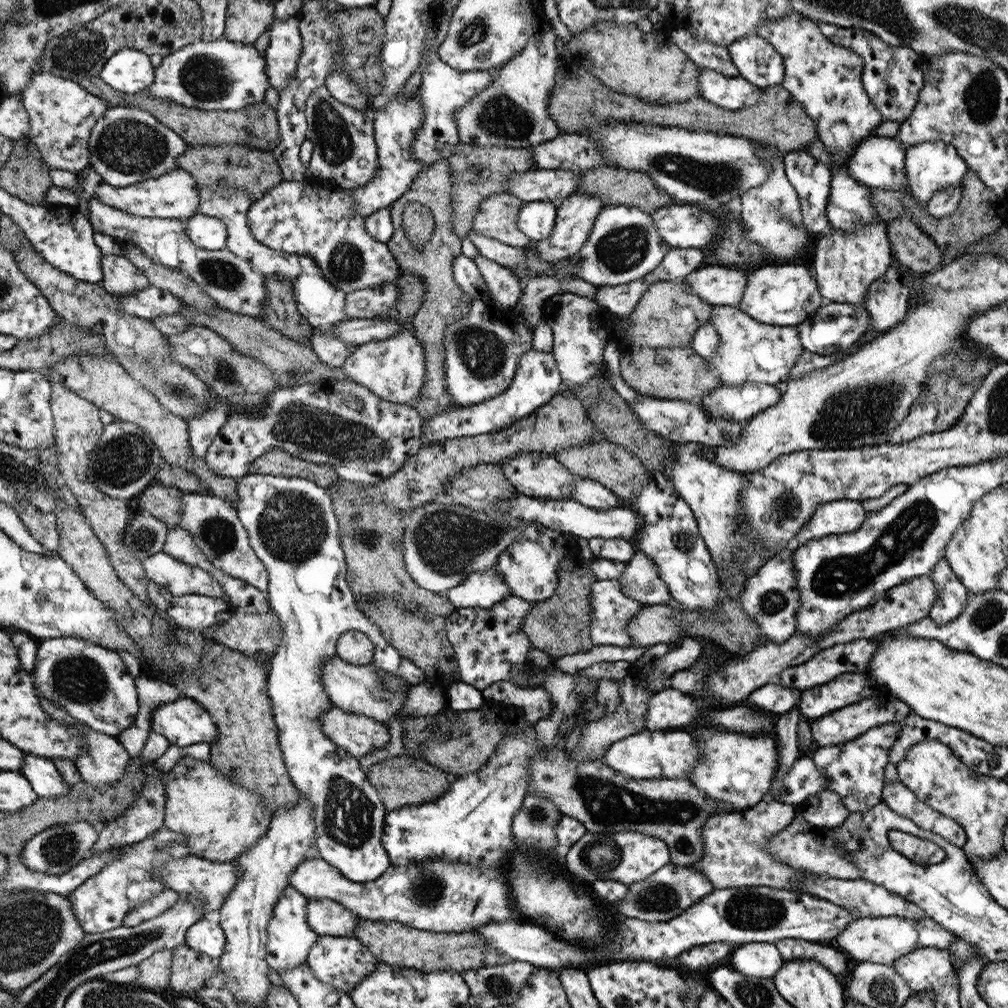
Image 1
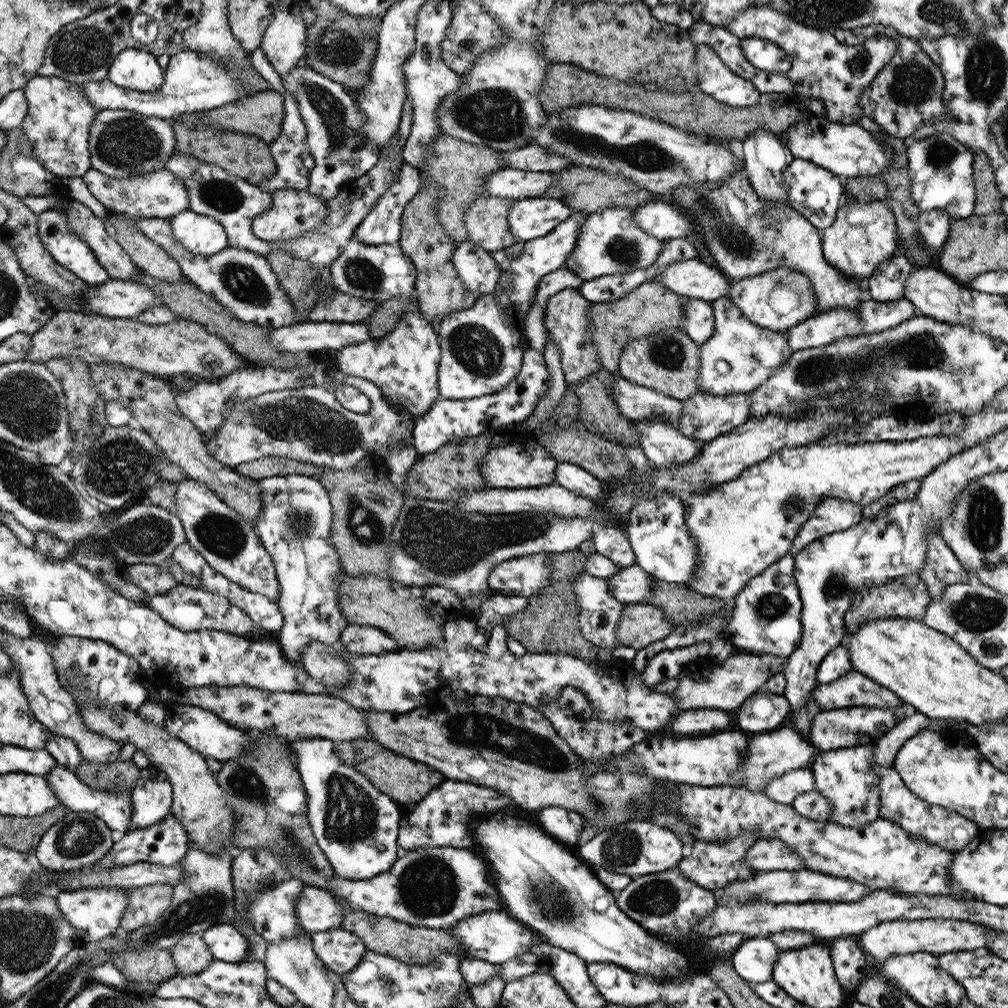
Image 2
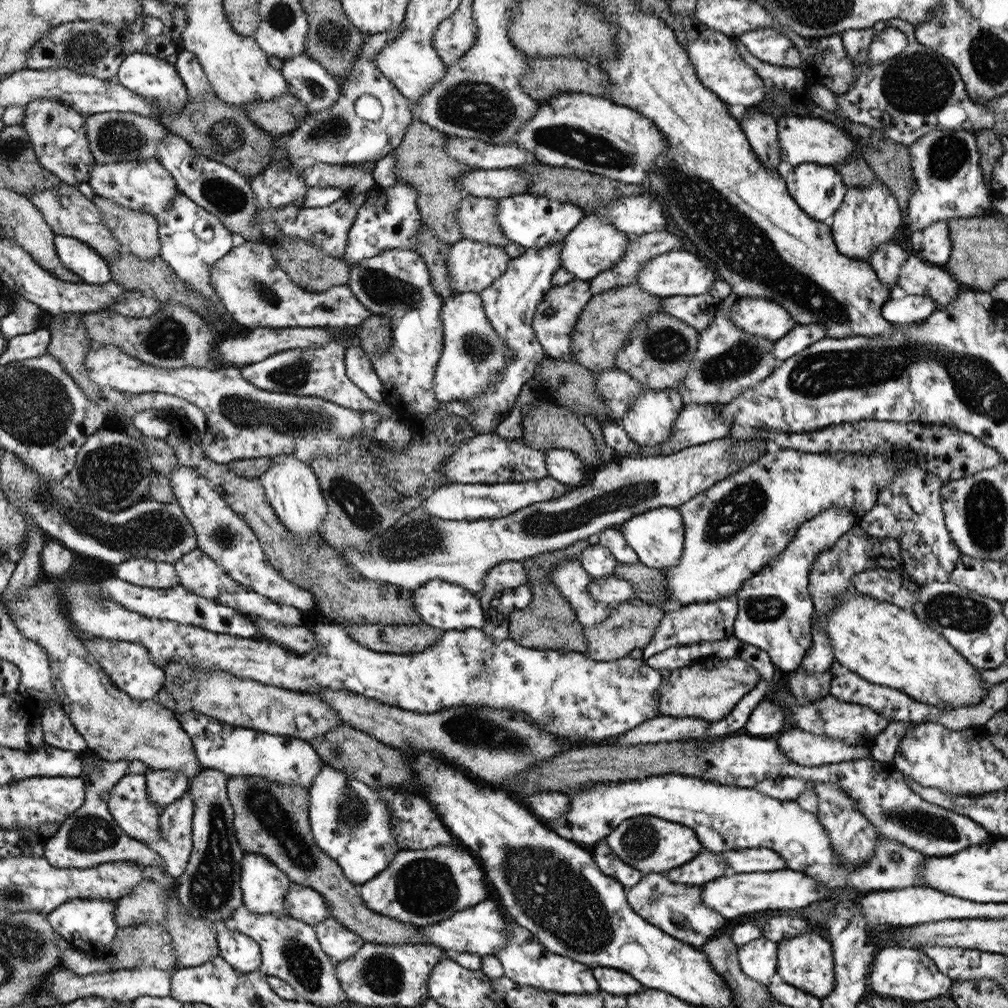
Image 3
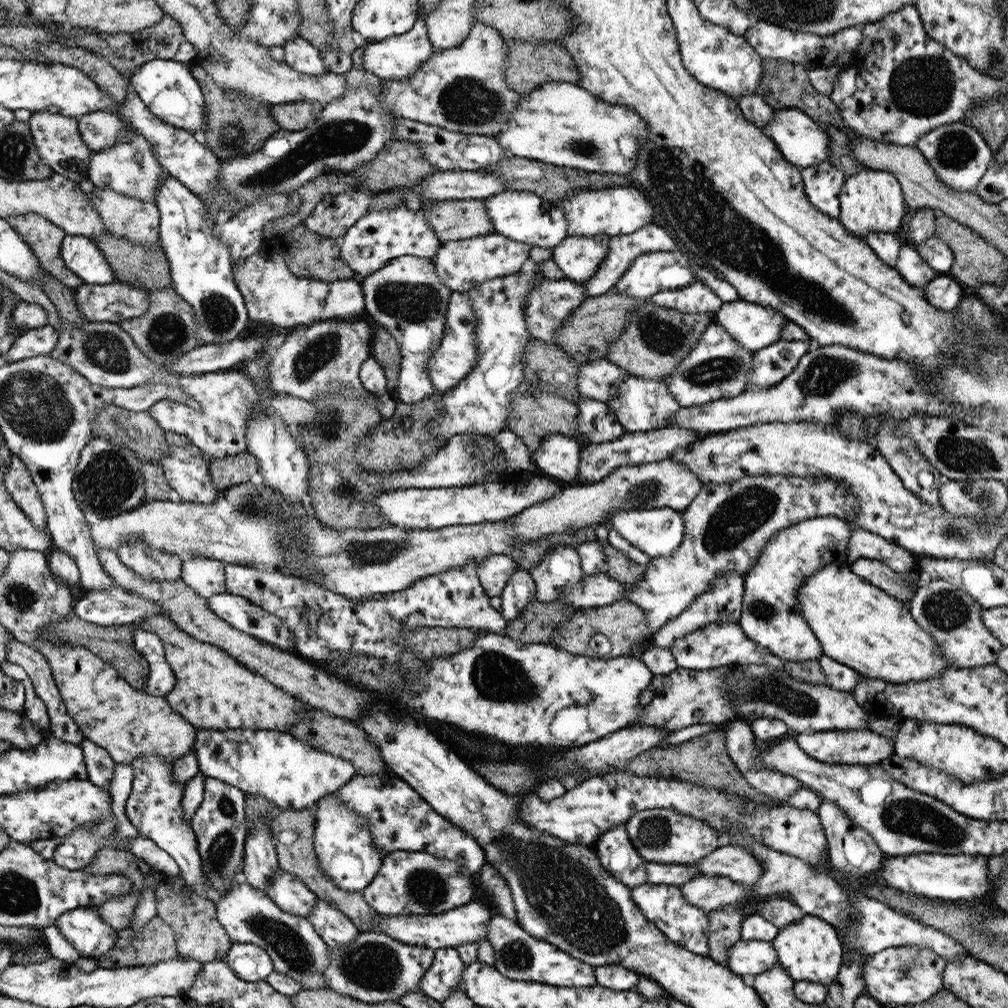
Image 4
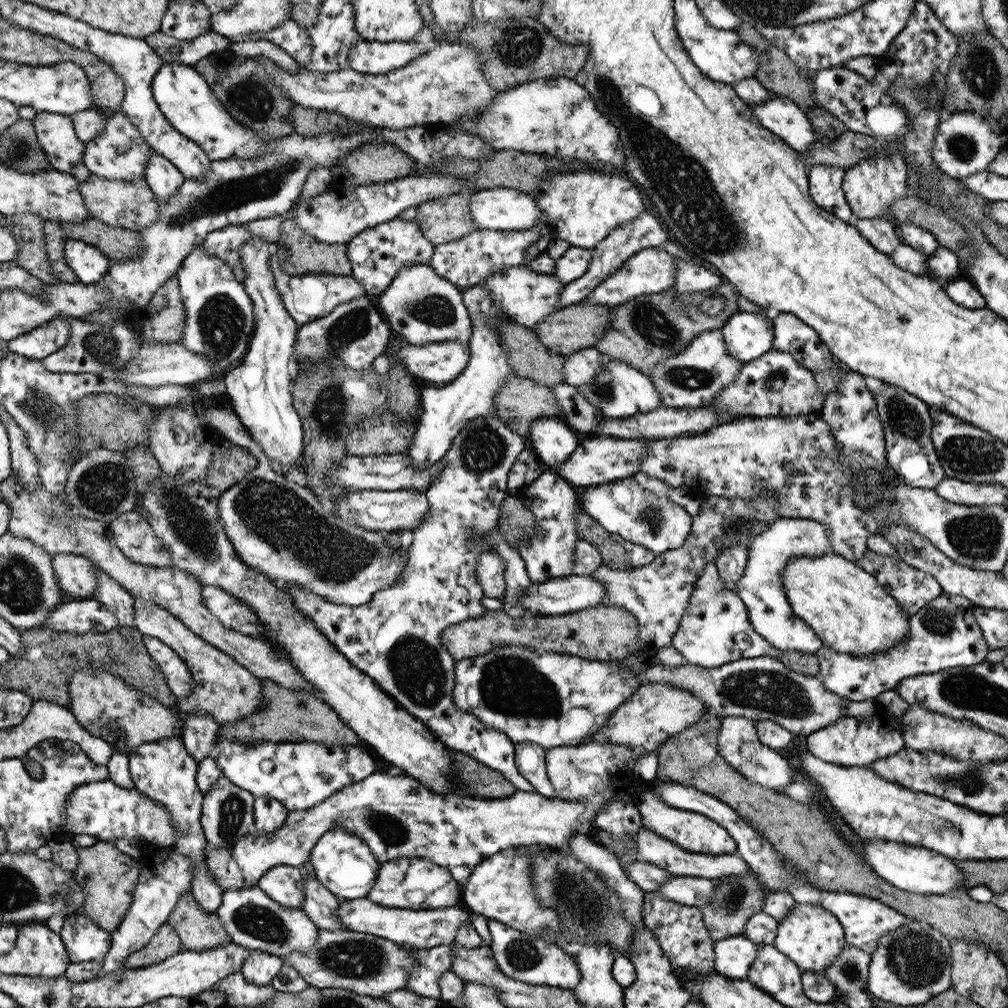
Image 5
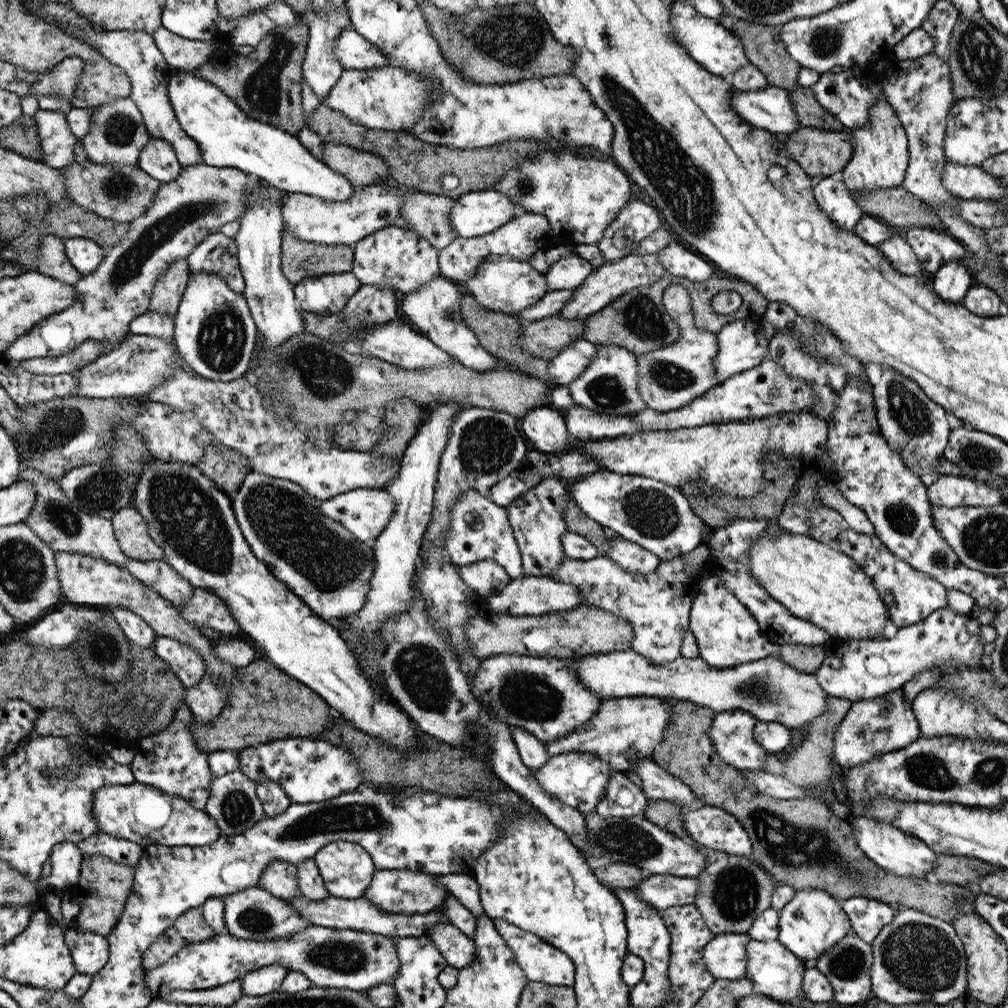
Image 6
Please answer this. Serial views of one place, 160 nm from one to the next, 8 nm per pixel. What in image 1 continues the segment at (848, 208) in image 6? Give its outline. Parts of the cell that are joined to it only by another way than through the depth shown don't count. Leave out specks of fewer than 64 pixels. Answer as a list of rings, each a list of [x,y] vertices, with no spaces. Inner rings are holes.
[[[793,151],[784,155],[784,169],[790,184],[796,189],[807,230],[818,236],[831,230],[827,216],[828,197],[830,196],[832,171],[824,162],[812,158],[804,151]]]

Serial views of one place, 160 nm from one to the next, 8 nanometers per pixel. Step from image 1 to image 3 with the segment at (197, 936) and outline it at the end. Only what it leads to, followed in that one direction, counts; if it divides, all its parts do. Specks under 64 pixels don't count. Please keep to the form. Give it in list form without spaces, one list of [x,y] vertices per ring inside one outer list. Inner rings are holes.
[[[220,926],[218,941],[219,956],[236,970],[251,973],[261,967],[261,950],[253,938],[226,926]]]

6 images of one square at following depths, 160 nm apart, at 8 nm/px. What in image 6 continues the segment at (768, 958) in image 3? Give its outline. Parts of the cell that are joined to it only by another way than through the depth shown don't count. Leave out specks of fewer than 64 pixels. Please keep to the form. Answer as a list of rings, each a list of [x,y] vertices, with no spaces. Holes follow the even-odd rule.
[[[747,933],[718,934],[704,947],[705,969],[715,979],[736,981],[747,976]]]

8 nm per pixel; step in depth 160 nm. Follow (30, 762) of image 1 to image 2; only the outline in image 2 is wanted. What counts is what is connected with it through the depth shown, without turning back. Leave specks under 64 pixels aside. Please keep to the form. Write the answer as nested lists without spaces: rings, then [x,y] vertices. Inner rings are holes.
[[[62,765],[53,766],[44,777],[48,780],[48,785],[52,787],[52,791],[56,791],[55,795],[59,798],[61,804],[69,810],[74,812],[91,812],[98,816],[100,820],[103,820],[111,830],[120,830],[120,832],[125,834],[132,830],[132,792],[108,793],[107,791],[92,789],[82,782],[73,770],[69,770]]]

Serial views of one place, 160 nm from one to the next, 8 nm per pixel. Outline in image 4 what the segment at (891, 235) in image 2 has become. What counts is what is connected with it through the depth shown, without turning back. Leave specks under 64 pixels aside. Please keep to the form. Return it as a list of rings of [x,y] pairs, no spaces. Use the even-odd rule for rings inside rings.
[[[864,169],[847,176],[839,194],[839,201],[839,221],[853,236],[862,239],[873,230],[896,233],[901,228],[904,214],[909,211],[900,183],[892,173],[882,170]]]

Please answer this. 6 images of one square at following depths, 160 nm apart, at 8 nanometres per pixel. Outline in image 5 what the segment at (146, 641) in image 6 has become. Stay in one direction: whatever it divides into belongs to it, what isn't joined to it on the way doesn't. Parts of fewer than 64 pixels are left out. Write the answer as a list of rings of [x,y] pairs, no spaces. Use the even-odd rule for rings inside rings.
[[[99,567],[97,570],[98,586],[96,586],[94,598],[115,614],[120,625],[135,627],[135,598]]]

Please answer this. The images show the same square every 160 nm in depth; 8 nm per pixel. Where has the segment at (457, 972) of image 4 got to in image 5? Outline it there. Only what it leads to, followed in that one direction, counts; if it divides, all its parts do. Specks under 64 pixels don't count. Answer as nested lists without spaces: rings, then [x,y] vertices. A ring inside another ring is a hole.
[[[440,945],[432,948],[411,948],[410,954],[417,958],[417,964],[411,968],[406,990],[424,998],[441,1000],[442,994],[438,981],[443,974],[451,971],[453,946]]]

